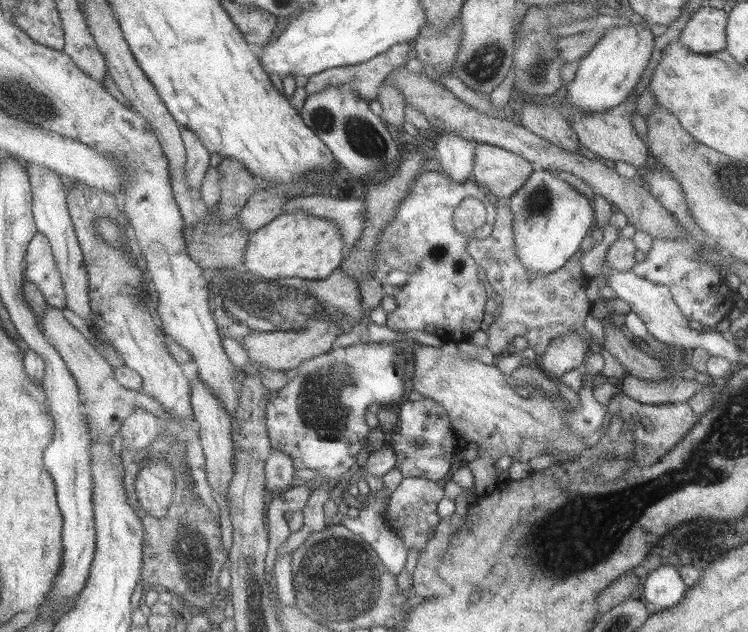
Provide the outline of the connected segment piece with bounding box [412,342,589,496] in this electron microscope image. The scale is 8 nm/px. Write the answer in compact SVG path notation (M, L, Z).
M455 342L443 343L441 346L414 345L412 354L414 358L414 377L412 378L412 390L435 400L444 408L450 418L457 436L467 442L474 442L478 449L478 458L463 462L469 470L472 478L472 489L476 494L483 495L496 489L498 483L495 466L492 464L500 456L509 456L513 461L528 462L530 458L539 456L541 453L555 455L559 460L575 458L583 449L589 448L584 445L585 438L580 434L572 434L568 430L568 424L562 420L563 401L561 398L551 401L547 399L538 386L529 386L526 390L520 386L510 385L509 376L497 370L488 362L463 355L457 351Z

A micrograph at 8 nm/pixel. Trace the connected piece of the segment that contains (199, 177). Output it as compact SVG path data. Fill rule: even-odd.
M182 128L182 138L188 154L187 165L185 165L185 171L188 172L187 182L191 188L201 189L210 168L211 152L205 148L201 138L189 128Z

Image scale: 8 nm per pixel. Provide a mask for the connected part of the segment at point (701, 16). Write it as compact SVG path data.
M699 7L687 20L677 38L697 54L716 53L726 48L726 20L723 9Z

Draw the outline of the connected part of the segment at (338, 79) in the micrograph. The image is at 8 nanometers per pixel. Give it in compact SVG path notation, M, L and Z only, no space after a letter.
M401 43L387 49L370 61L353 66L340 66L310 76L306 84L308 94L349 83L363 98L370 102L379 96L384 81L398 68L406 66L413 43Z

